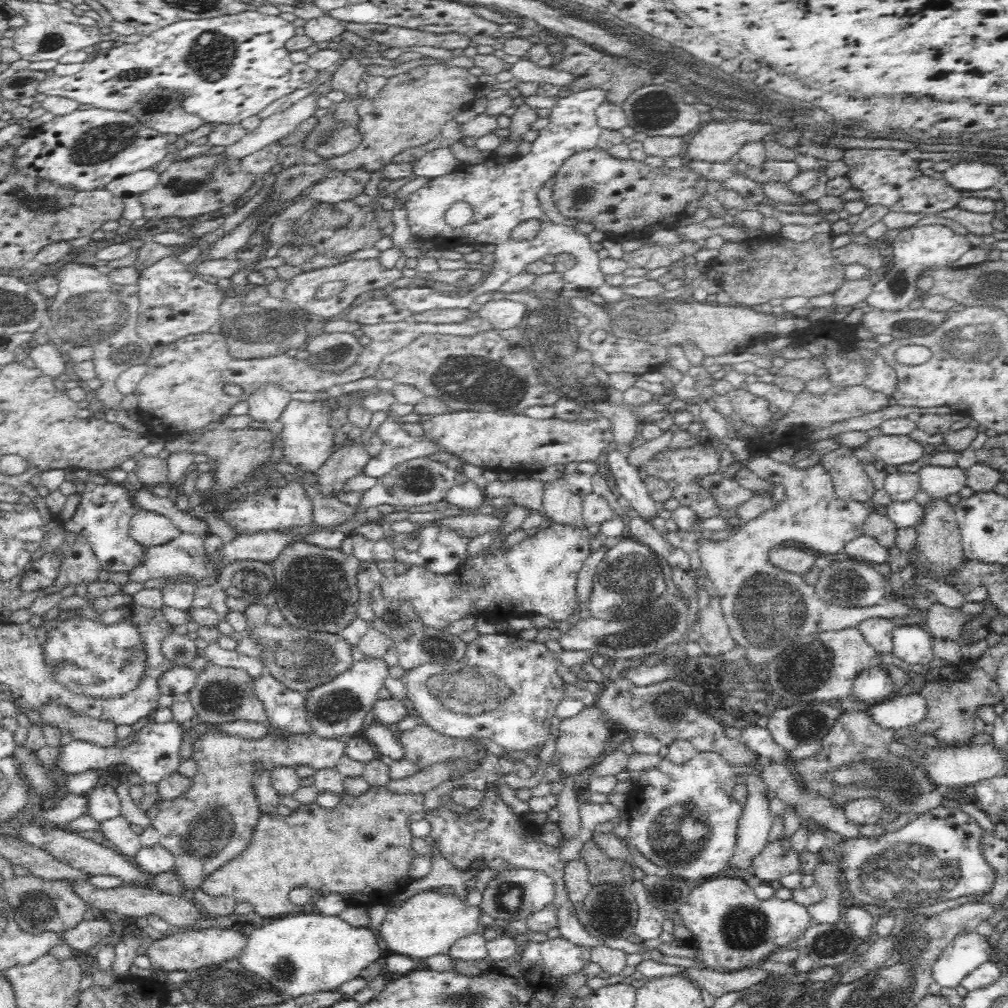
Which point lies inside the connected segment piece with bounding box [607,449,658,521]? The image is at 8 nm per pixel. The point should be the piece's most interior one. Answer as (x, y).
(629, 480)

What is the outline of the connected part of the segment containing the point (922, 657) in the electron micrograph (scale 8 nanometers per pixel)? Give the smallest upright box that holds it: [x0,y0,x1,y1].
[893,624,933,667]

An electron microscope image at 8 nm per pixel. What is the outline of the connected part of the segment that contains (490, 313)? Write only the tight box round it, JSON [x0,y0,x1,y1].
[479,296,527,332]

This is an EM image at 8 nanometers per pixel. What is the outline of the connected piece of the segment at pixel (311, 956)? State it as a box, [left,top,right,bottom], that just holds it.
[235,914,382,1000]

